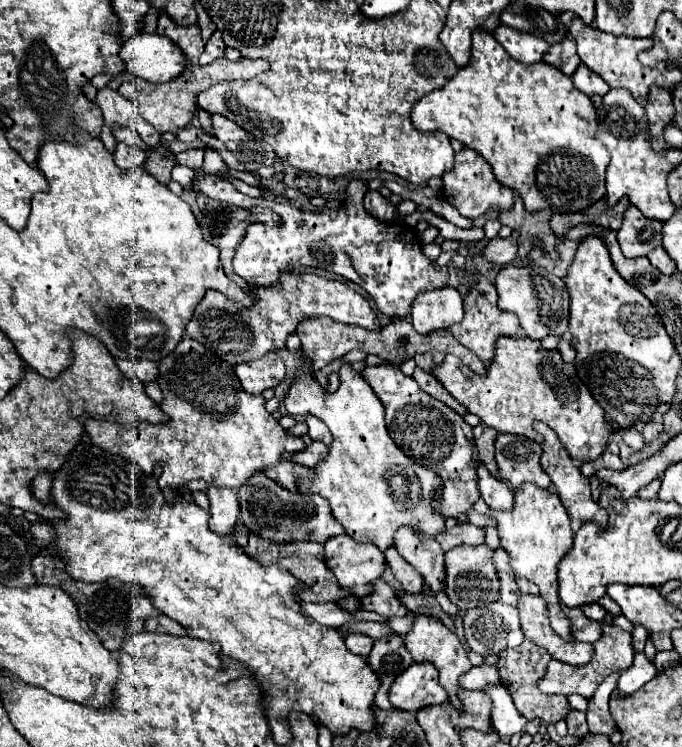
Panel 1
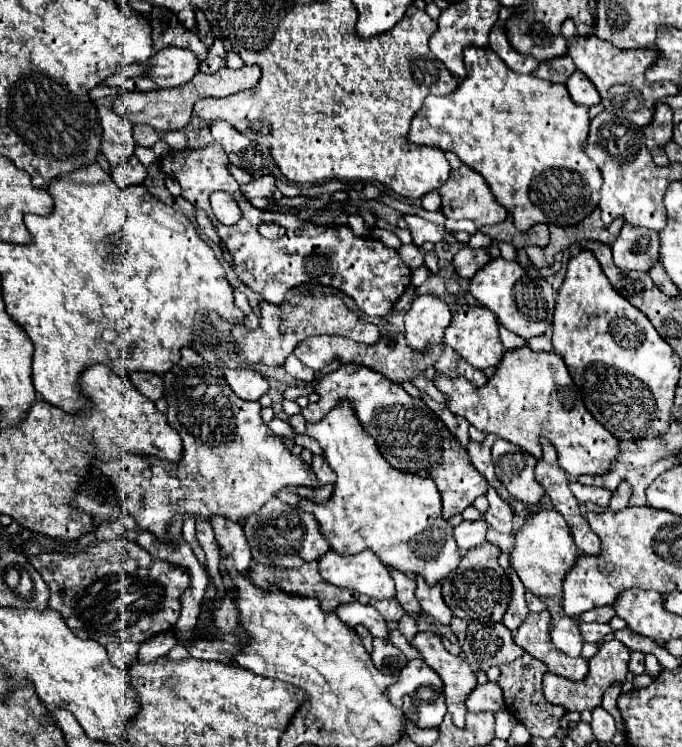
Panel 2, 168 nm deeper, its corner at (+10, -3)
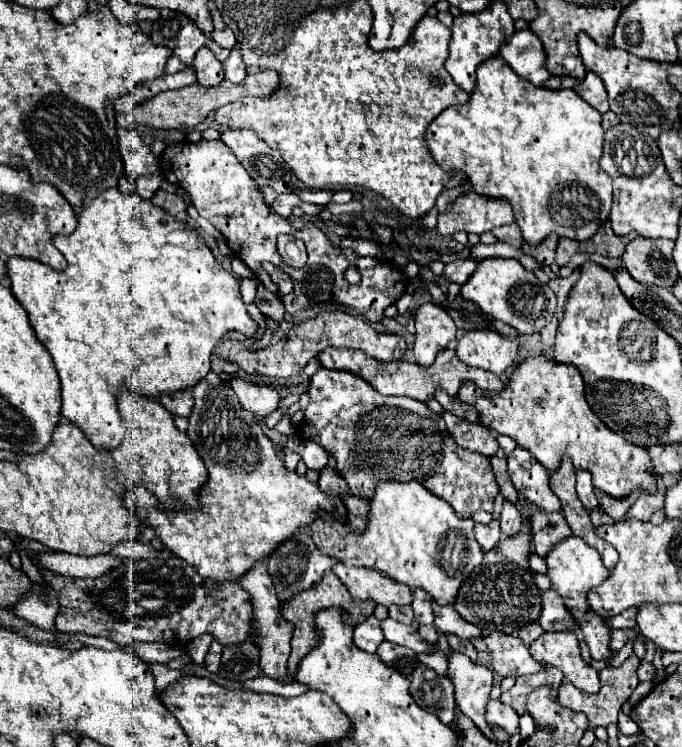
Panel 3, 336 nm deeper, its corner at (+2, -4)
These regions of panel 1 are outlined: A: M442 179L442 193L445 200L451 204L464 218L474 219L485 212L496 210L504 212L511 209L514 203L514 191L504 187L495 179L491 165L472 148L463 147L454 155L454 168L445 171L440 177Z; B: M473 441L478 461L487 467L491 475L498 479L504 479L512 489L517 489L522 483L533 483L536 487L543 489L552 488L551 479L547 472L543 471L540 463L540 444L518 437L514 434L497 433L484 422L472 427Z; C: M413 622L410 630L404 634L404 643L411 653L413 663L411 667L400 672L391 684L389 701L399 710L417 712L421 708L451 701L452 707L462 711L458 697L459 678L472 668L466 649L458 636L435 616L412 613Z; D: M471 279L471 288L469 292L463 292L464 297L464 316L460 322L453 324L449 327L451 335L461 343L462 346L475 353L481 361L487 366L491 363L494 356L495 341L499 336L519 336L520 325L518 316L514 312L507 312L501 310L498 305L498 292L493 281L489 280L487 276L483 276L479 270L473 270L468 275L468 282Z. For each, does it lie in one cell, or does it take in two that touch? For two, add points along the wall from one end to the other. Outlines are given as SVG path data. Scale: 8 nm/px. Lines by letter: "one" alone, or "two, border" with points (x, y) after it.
A: one
B: two, border (498, 433), (493, 440), (493, 456), (502, 478)
C: two, border (413, 663), (427, 662), (436, 669), (439, 684), (446, 691), (448, 700)
D: one

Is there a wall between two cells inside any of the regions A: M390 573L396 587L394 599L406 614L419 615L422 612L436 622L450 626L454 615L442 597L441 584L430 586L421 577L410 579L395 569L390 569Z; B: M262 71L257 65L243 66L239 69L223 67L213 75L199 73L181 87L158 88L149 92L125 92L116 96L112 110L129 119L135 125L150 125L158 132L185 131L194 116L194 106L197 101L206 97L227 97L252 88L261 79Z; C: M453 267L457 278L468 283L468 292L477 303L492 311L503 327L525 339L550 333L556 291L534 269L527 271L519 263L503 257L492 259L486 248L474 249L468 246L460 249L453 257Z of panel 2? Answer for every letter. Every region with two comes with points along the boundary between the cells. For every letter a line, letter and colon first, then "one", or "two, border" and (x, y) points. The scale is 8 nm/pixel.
A: two, border (416, 580), (415, 597), (422, 611)
B: one
C: two, border (491, 260), (485, 263), (466, 282)

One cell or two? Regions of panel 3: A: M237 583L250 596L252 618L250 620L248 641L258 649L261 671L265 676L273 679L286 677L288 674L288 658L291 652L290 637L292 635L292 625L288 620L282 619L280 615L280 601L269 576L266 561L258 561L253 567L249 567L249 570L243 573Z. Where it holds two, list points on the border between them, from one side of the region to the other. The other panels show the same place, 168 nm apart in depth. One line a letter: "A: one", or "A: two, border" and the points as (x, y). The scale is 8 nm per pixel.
A: one

